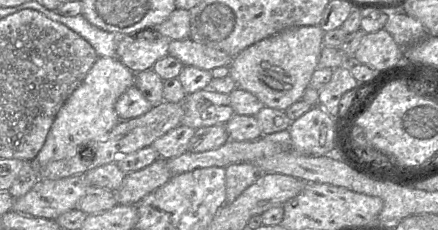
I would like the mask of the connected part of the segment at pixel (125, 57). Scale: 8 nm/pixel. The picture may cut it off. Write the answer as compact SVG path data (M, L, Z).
M155 28L120 36L116 57L134 73L150 69L157 60L168 55L171 40Z

